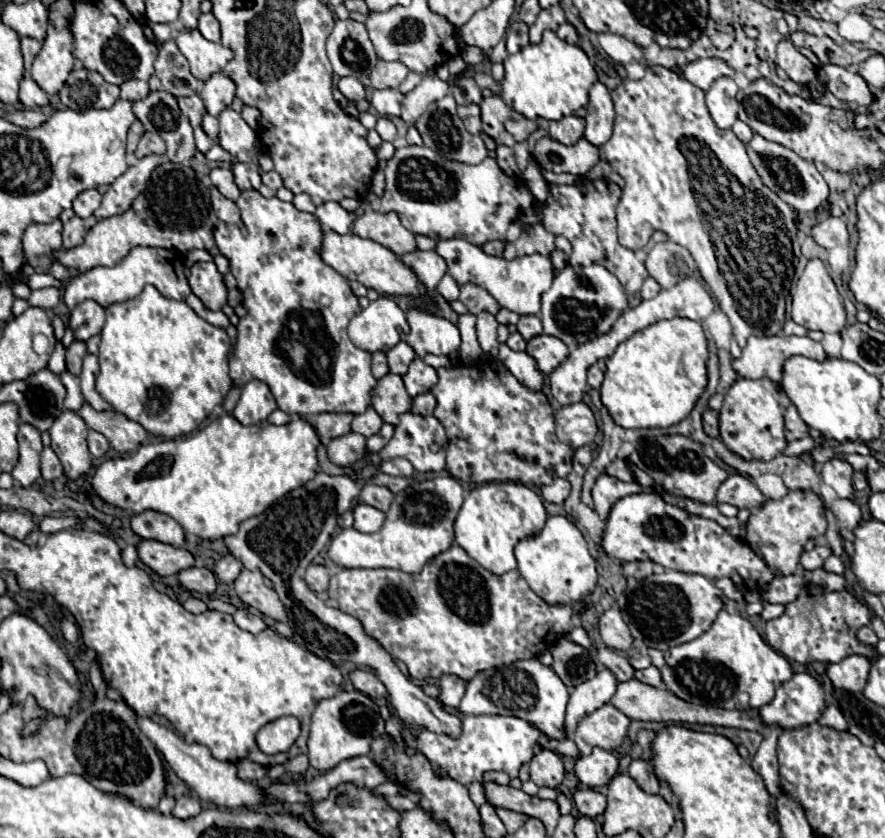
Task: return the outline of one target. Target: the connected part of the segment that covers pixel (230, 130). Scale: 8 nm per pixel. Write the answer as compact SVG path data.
M224 108L218 120L220 120L218 144L239 162L257 164L257 157L253 154L256 151L258 135L244 122L244 118L232 108Z

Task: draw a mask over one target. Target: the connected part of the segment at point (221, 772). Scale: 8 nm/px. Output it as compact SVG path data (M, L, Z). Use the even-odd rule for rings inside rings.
M138 718L138 724L142 728L142 732L156 744L156 748L162 752L162 756L166 758L166 762L170 764L170 768L188 784L192 786L198 796L202 796L208 802L214 802L218 806L226 806L226 808L238 808L238 806L258 806L260 802L266 800L264 790L260 790L258 786L244 782L236 776L236 766L232 762L220 762L216 758L210 756L210 750L206 746L200 744L188 744L184 742L182 736L178 736L176 732L168 730L166 726L154 724L150 718Z

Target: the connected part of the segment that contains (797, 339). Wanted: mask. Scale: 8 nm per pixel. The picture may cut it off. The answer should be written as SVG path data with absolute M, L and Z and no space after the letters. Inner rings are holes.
M750 336L748 344L742 348L742 356L732 360L732 370L738 374L738 378L770 378L772 382L780 382L782 378L782 364L786 358L800 354L810 356L814 360L824 360L826 352L822 346L808 336Z

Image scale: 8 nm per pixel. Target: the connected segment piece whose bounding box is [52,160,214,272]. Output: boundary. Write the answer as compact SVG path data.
M164 160L152 174L148 188L136 198L130 210L120 216L100 220L84 238L82 246L72 250L58 250L52 256L66 268L78 268L80 272L94 266L116 266L136 246L158 246L174 252L190 252L194 248L212 250L212 220L210 220L210 198L206 188L196 178L194 170L184 164L172 164Z

